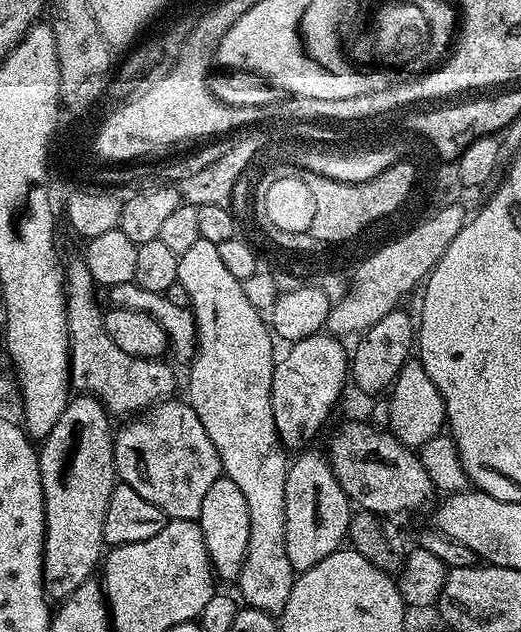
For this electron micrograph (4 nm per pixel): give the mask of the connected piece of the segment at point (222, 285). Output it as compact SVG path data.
M198 239L196 245L188 248L188 253L178 256L178 282L184 285L184 289L188 289L189 308L194 312L196 332L196 350L188 367L190 380L186 383L186 391L190 394L188 402L196 417L200 417L204 433L208 433L208 437L212 437L212 445L216 445L225 478L236 481L248 505L248 553L236 580L237 594L245 606L277 616L288 601L288 593L292 593L296 572L288 561L288 549L284 545L284 485L288 452L282 445L282 438L278 436L272 413L276 339L263 312L256 310L249 303L248 297L244 297L242 280L228 273L217 243Z

